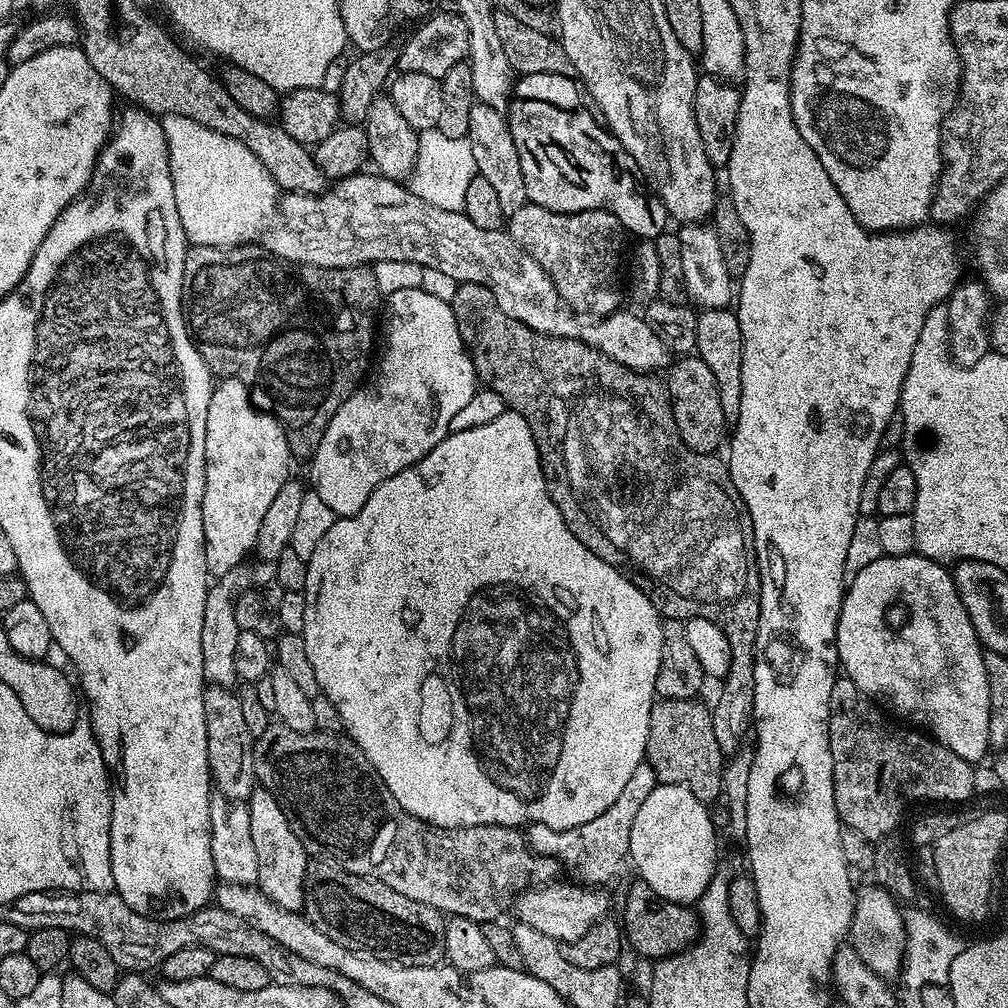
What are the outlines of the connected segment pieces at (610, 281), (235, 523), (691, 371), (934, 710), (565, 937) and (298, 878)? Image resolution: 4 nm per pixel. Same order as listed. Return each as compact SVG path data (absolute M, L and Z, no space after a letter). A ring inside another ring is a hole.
M527 202L517 212L510 216L510 219L506 224L506 231L509 236L514 237L519 248L524 248L526 250L526 254L530 254L539 262L542 266L542 270L544 270L548 277L551 278L556 289L562 294L572 292L573 298L576 299L582 307L593 308L593 310L596 311L595 315L600 318L607 316L610 312L617 311L617 309L621 307L620 296L616 293L616 275L620 272L620 255L624 252L624 239L626 239L626 233L624 231L624 227L618 222L618 218L614 218L614 214L603 212L601 208L595 208L589 212L551 212L542 206Z
M221 379L213 387L210 410L206 410L202 530L209 577L230 574L234 566L249 559L270 501L290 479L288 460L292 459L276 417L253 406L241 380Z
M684 354L677 360L680 361L677 364L675 361L667 369L666 387L668 399L672 401L672 413L678 426L678 434L690 450L715 453L716 447L726 440L726 421L722 414L722 398L718 398L718 382L714 382L714 373L710 371L710 366L706 366L706 362L702 362L699 356Z
M913 554L910 556L880 556L847 585L844 600L840 604L840 621L836 627L836 655L843 675L862 690L869 700L883 706L889 713L897 712L900 716L912 716L911 723L916 726L928 724L927 731L939 744L945 744L958 758L979 762L990 752L990 686L986 686L986 666L984 665L985 649L976 637L974 626L966 614L966 606L962 606L962 598L958 598L958 590L952 581L952 573L939 559Z
M549 882L543 886L533 886L517 895L516 917L522 924L534 926L534 930L542 930L546 938L554 938L561 945L572 944L590 926L594 926L600 920L609 915L608 896L605 889L600 886L581 886L579 883L560 885L560 882Z
M258 786L246 803L250 814L250 838L257 851L257 888L288 912L301 911L304 904L304 879L310 863L308 853L290 828L277 799L269 791Z

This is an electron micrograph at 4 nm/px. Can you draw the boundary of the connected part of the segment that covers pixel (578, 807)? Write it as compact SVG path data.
M505 410L494 418L494 422L486 422L486 426L474 426L470 430L461 432L449 432L434 450L430 450L416 464L411 464L406 470L386 478L366 498L366 506L358 510L358 514L353 516L341 516L326 530L322 537L322 542L318 542L318 547L314 549L314 554L308 559L308 569L306 570L306 586L303 590L306 598L306 626L303 630L303 638L306 642L306 655L310 658L310 666L314 666L314 678L318 678L318 686L322 695L330 698L334 702L334 710L338 710L338 715L342 717L344 732L349 740L353 740L366 754L368 761L376 768L376 773L382 778L382 782L398 798L398 802L410 814L422 818L428 824L434 824L437 828L465 828L466 826L478 826L479 824L501 824L502 826L527 826L529 824L545 824L554 830L570 830L574 826L582 826L582 822L594 822L598 814L610 810L614 806L614 798L626 790L626 782L638 770L638 766L645 763L646 738L650 730L650 710L657 699L656 679L660 673L660 663L662 662L662 630L664 625L658 609L652 604L650 598L646 596L634 584L625 577L614 566L608 565L598 558L598 554L591 553L582 542L566 526L558 506L548 493L544 471L540 465L540 455L538 446L534 442L534 434L522 418L522 414L511 410Z

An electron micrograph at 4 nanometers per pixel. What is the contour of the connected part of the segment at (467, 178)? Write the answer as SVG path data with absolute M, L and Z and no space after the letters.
M425 128L418 135L418 158L410 177L410 190L438 210L463 212L466 190L477 175L473 151L467 138L446 138L437 128Z

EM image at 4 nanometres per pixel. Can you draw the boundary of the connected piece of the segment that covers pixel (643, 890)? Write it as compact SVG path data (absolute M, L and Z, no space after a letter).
M643 882L635 883L629 886L628 893L624 896L622 932L638 956L640 958L649 956L649 961L655 962L663 960L666 956L685 952L687 948L692 947L702 932L699 915L691 907L663 900Z

